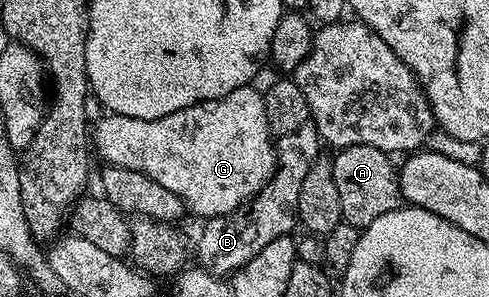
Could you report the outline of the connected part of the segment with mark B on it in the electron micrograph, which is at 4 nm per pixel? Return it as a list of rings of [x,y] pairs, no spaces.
[[[313,124],[296,128],[287,134],[277,135],[276,166],[260,192],[253,198],[242,203],[230,214],[219,214],[217,218],[205,219],[202,235],[196,238],[196,262],[212,274],[232,276],[256,252],[261,252],[272,240],[291,233],[290,229],[298,222],[298,201],[300,188],[304,185],[304,176],[312,168],[312,164],[320,156],[318,149],[323,149],[324,143],[318,136],[318,129]]]

